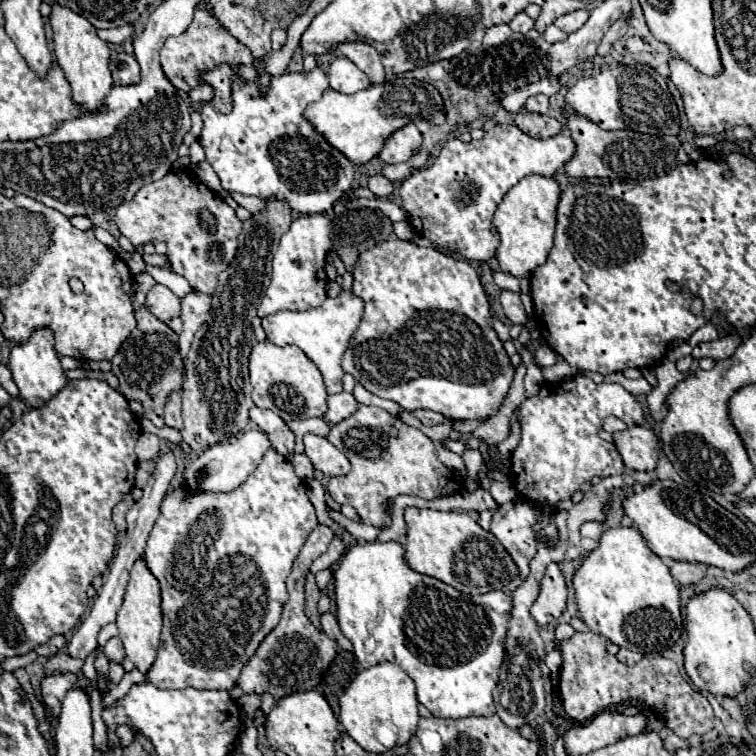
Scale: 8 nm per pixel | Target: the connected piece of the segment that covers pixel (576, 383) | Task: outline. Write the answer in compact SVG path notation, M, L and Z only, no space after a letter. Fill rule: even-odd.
M570 377L570 381L544 385L538 399L526 399L520 405L522 439L512 453L512 471L518 481L526 481L528 487L518 487L518 495L524 501L536 503L540 523L536 525L538 539L550 539L556 535L552 521L552 503L570 499L582 483L592 477L610 477L624 471L622 457L612 443L602 441L598 431L608 415L616 415L626 425L638 425L644 419L644 411L636 397L618 383L594 383L588 377Z

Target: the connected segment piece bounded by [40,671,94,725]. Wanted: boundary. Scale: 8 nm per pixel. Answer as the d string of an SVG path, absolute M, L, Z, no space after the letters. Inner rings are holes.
M70 671L70 673L52 673L46 675L40 683L42 687L42 703L52 715L52 723L58 723L62 699L72 689L82 689L86 693L94 691L94 683L82 673L82 671Z

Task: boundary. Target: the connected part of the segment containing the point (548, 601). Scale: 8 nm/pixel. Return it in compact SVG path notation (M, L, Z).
M550 563L546 567L546 573L540 581L540 591L536 601L530 607L530 615L538 625L548 625L554 619L558 619L566 607L568 591L562 577L562 571L556 563Z

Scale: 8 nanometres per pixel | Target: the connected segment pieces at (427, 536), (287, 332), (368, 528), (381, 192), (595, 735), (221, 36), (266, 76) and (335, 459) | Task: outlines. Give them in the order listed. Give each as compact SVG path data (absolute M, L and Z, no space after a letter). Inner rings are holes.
M406 507L406 563L416 573L440 579L462 593L480 595L494 589L506 589L508 581L516 575L516 565L500 545L500 541L484 531L472 517L458 511L436 511Z
M342 291L338 297L328 297L322 303L322 307L316 307L316 309L308 309L302 313L284 311L284 313L268 315L262 319L262 327L264 327L270 343L274 343L274 345L288 345L290 343L290 345L300 347L306 353L306 357L322 373L328 395L334 395L334 393L342 391L342 375L344 373L340 369L340 359L344 355L344 349L348 347L352 333L360 325L362 307L364 305L358 297L354 297L350 291Z
M328 509L328 513L330 513L330 517L332 517L336 523L340 523L346 531L350 531L358 541L368 541L368 543L370 543L370 541L376 541L376 537L380 535L380 527L350 521L350 519L346 519L342 513L336 513L336 511L332 511L332 509Z
M372 175L372 177L368 179L368 189L370 189L376 197L386 199L386 197L392 195L394 185L392 185L386 177L382 177L382 175Z
M598 713L584 727L572 727L564 733L566 755L582 755L612 745L628 735L638 735L646 727L646 717L642 713L628 717L622 713Z
M198 9L194 15L194 21L190 23L190 27L178 35L178 37L168 37L162 51L160 51L160 63L164 69L164 75L168 77L168 81L182 89L182 91L190 91L198 85L198 73L204 69L214 69L220 63L244 63L250 65L252 63L252 55L248 53L248 49L244 49L244 45L240 45L220 23L218 19L210 13L210 11L202 11Z
M258 71L256 77L252 79L252 83L256 83L260 87L260 95L266 95L266 91L270 89L270 79L272 79L272 75L268 71Z
M318 435L304 437L306 455L312 461L314 469L322 471L326 477L340 477L350 471L350 461L342 451L338 451L332 443Z

